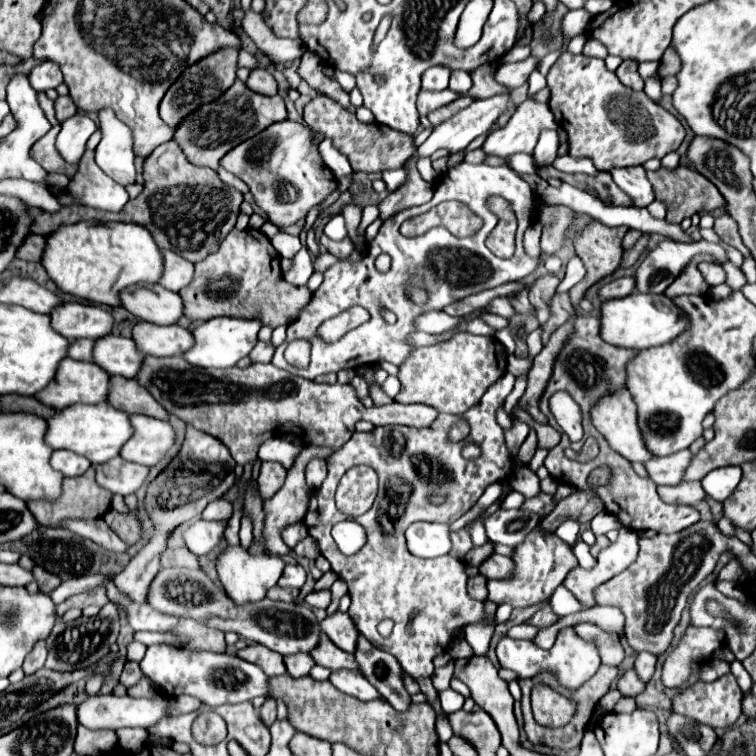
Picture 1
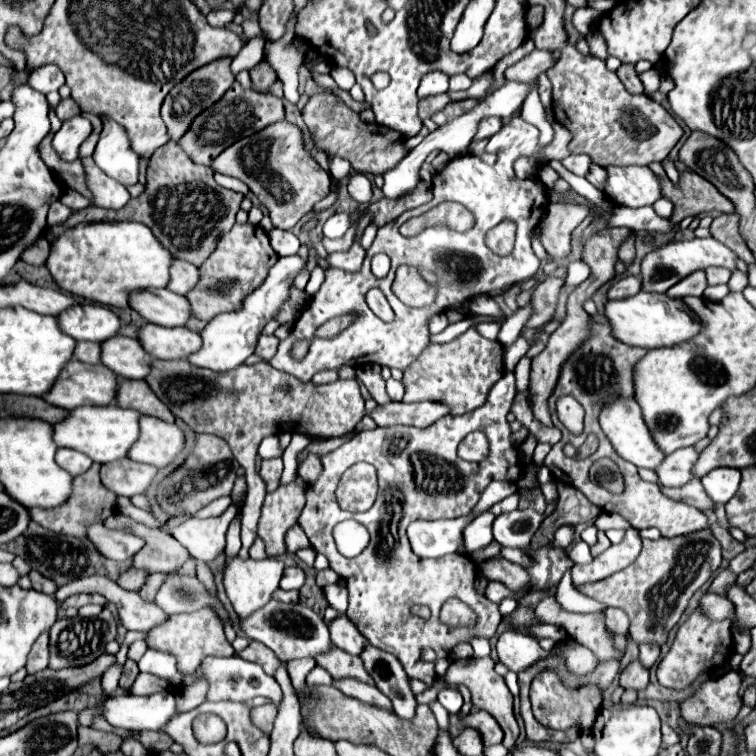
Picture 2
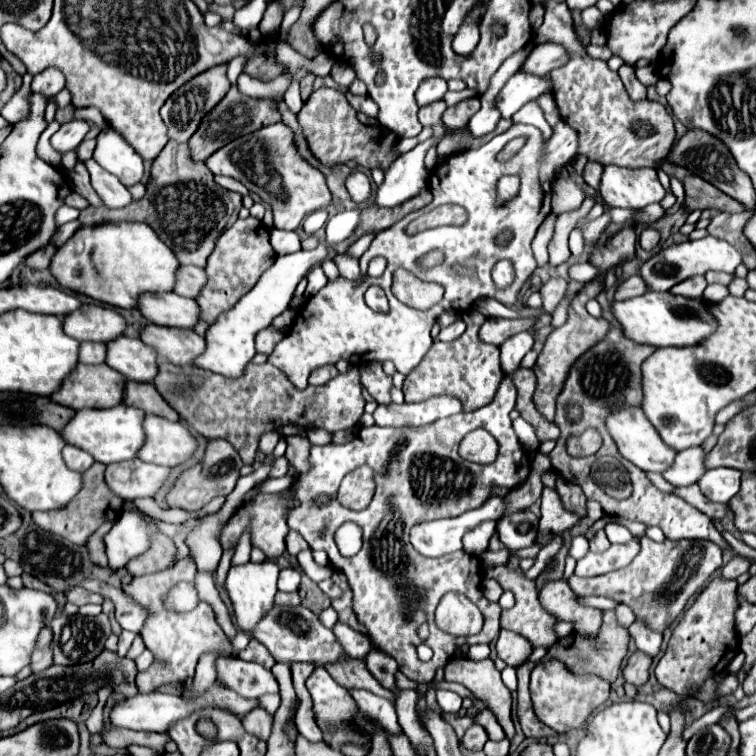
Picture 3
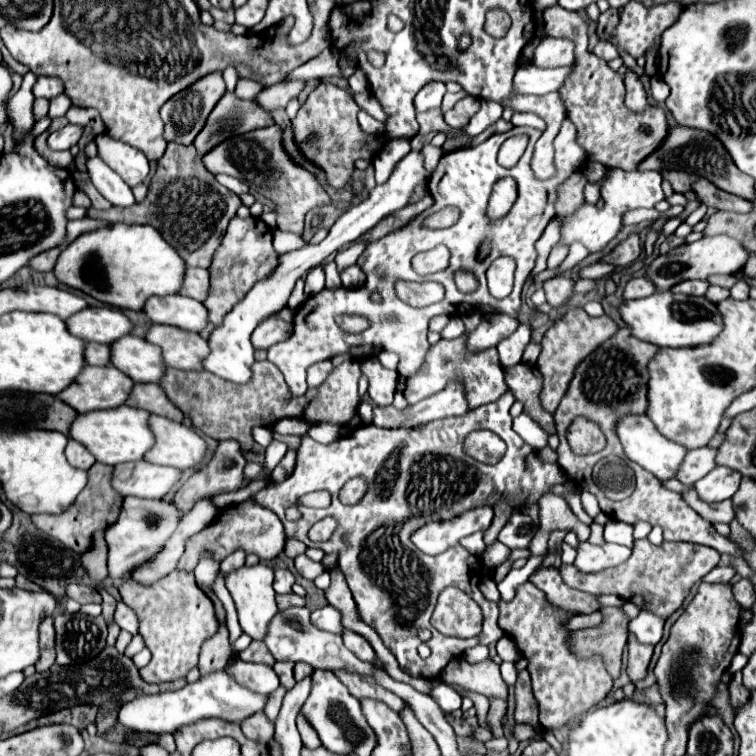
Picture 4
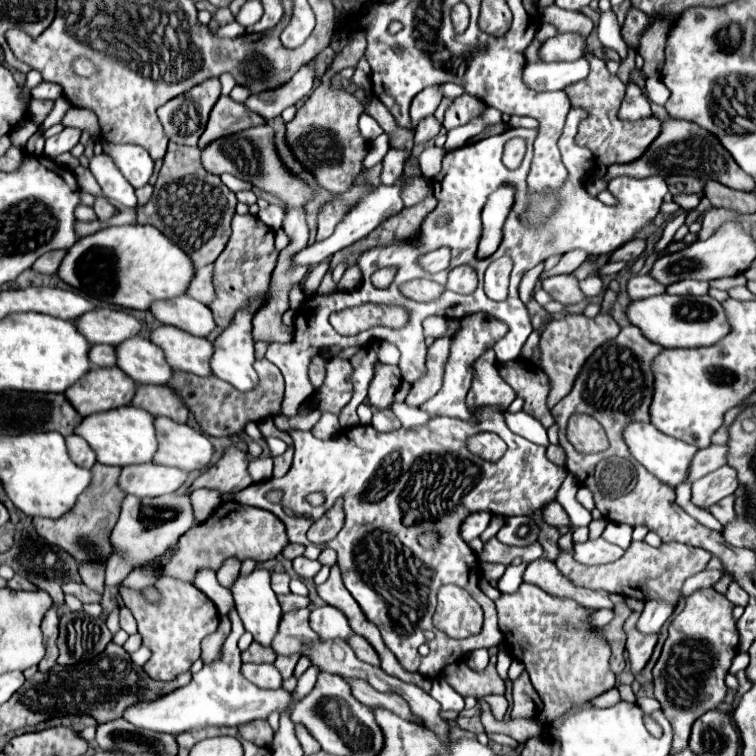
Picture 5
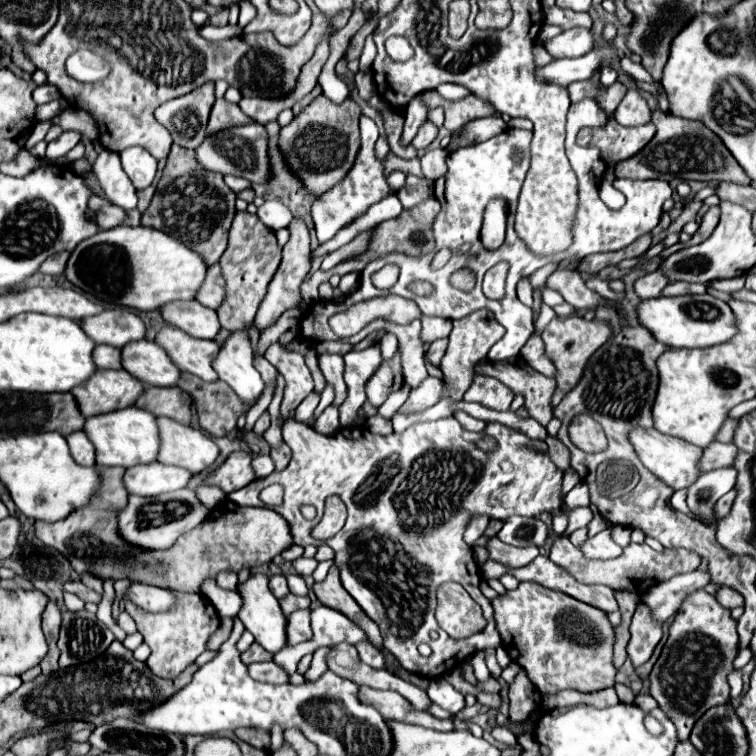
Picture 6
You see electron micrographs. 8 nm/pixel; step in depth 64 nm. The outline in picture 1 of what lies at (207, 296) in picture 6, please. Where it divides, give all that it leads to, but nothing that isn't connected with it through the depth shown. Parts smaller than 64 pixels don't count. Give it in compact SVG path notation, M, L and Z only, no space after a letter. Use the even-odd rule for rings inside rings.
M162 250L164 254L164 276L160 284L172 292L180 292L192 282L194 276L194 264L184 260L182 256L176 256L172 250Z

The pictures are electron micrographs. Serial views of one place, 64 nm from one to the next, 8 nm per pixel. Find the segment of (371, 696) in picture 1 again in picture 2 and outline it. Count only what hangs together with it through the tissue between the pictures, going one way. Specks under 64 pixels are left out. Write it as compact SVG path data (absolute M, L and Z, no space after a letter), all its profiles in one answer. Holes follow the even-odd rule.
M346 678L346 680L336 680L334 686L338 690L342 690L346 696L350 698L356 698L368 706L376 706L376 708L384 708L386 712L392 712L392 704L390 700L376 688L376 686L368 686L364 682L358 682L358 680L352 680L352 678Z

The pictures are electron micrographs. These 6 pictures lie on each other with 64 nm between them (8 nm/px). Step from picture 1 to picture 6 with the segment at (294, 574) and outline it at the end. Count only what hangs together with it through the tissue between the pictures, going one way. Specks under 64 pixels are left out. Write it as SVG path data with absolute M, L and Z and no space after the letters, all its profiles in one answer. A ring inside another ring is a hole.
M272 576L272 578L270 578L270 590L272 590L272 594L274 594L278 600L284 598L284 596L288 594L286 578L284 578L284 576Z

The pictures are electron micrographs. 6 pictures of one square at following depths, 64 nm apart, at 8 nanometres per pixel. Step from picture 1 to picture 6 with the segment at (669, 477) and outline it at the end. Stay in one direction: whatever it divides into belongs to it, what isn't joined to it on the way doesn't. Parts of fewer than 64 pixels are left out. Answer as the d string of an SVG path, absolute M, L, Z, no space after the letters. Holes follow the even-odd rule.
M712 442L708 448L704 448L704 456L700 462L702 472L710 472L714 468L726 468L732 466L736 460L736 446L732 442Z

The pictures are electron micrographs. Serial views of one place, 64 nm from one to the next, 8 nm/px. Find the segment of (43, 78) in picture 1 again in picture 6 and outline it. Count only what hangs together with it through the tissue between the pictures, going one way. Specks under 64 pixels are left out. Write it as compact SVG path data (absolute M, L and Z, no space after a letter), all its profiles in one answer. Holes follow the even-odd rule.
M42 84L42 86L38 86L36 90L34 90L34 102L40 106L40 104L46 104L46 102L50 102L50 100L56 100L56 98L60 98L60 92L58 92L58 88L56 86L52 86L52 84Z

